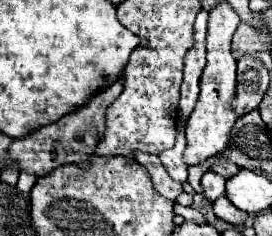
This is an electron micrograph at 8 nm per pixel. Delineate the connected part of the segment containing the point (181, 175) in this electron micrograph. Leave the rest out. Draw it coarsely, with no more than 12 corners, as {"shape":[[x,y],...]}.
{"shape":[[177,125],[175,145],[159,153],[167,173],[179,183],[187,181],[183,163],[185,133]]}

